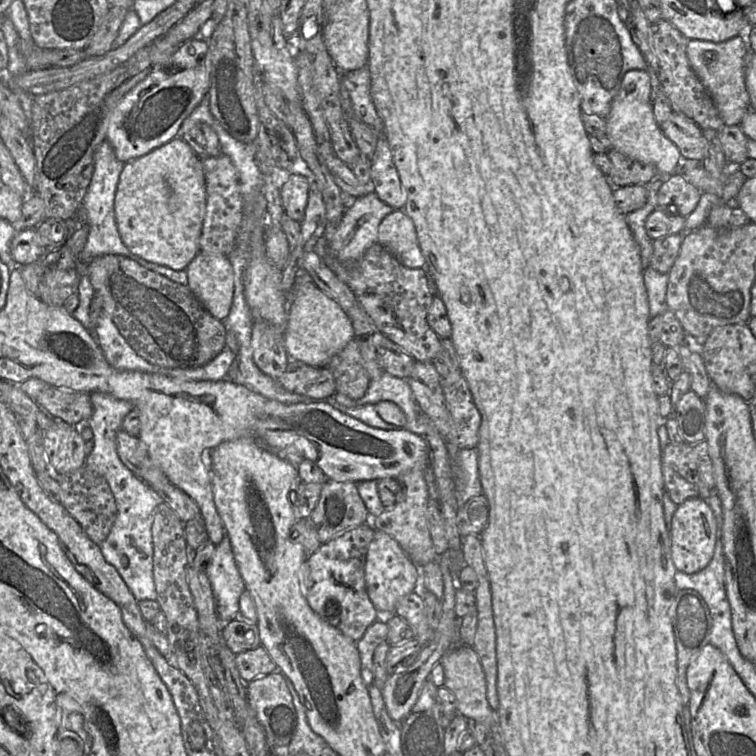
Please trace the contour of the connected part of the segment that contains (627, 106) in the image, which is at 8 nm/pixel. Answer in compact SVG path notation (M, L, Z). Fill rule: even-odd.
M633 69L625 73L605 120L606 136L611 143L611 149L641 163L654 165L660 176L668 177L680 170L681 161L684 159L677 146L664 135L655 120L648 70Z

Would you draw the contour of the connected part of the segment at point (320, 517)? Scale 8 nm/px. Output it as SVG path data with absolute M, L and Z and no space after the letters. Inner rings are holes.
M330 479L324 483L318 504L308 519L315 527L320 542L324 544L346 530L368 523L370 514L359 495L357 483Z

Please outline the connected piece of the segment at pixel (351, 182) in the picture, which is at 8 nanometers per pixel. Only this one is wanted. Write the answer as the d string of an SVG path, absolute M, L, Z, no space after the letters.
M331 138L329 142L318 142L320 153L335 182L347 197L362 197L374 191L374 186L361 183L351 168L335 154Z

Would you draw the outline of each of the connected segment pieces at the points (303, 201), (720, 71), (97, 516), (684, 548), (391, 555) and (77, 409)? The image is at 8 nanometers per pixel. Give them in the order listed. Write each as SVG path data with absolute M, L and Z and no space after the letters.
M295 173L290 175L280 189L280 197L285 213L299 223L305 216L310 189L311 180L306 176Z
M735 36L715 43L706 40L689 39L687 56L691 68L711 96L725 125L740 125L751 109L751 101L745 85L744 59L748 43L743 36Z
M86 464L83 467L69 473L55 476L60 486L59 503L79 523L88 537L100 546L109 535L117 516L115 498L107 481L102 476L88 469Z
M689 498L678 505L669 531L671 557L675 568L686 574L697 573L704 569L713 557L716 531L717 520L706 500Z
M375 530L365 561L365 582L368 596L378 612L394 613L400 600L420 590L418 566L399 543L387 533Z
M48 387L35 399L38 406L55 419L61 419L71 425L87 422L93 413L88 392L72 389Z

